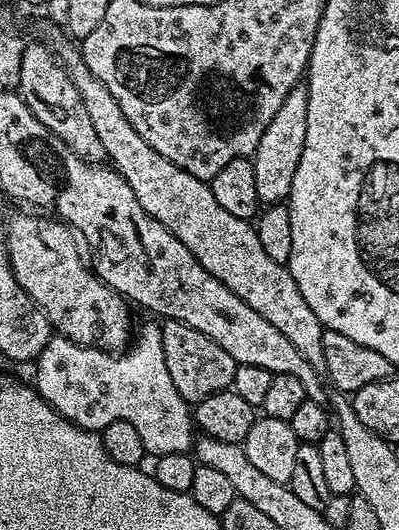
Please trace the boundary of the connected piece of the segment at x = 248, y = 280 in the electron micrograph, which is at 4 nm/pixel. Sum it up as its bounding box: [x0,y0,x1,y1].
[54,41,326,372]

